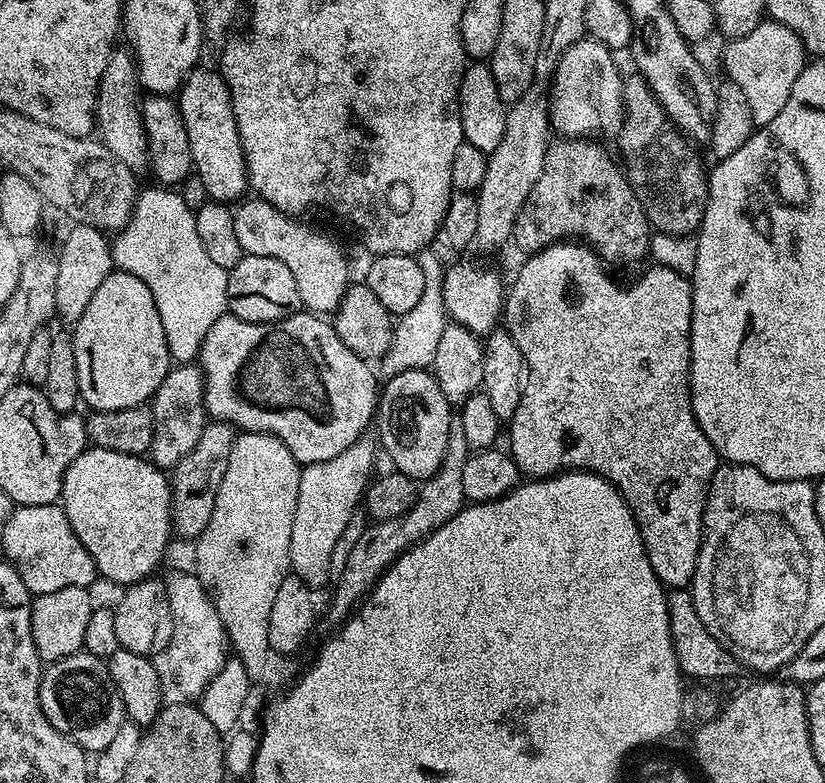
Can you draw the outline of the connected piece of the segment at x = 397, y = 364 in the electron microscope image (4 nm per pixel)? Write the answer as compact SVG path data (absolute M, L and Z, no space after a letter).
M426 247L417 253L417 260L425 275L425 289L422 290L422 297L414 309L407 311L400 316L393 327L392 343L390 350L383 359L377 361L377 377L384 382L390 378L397 377L400 373L412 369L429 369L438 350L439 339L448 323L448 315L445 310L444 298L444 274L446 271L444 262L441 262L434 248Z

